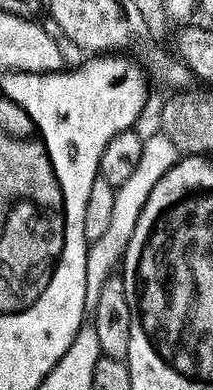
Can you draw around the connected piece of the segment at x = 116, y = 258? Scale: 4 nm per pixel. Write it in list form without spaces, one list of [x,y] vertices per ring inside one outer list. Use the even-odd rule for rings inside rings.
[[[161,132],[151,133],[142,143],[142,155],[140,161],[136,163],[136,169],[132,171],[132,176],[124,180],[115,189],[115,203],[112,209],[112,220],[109,221],[108,228],[105,229],[104,236],[100,236],[95,242],[89,243],[86,255],[86,301],[94,304],[98,299],[98,294],[104,288],[104,284],[115,273],[116,267],[121,261],[122,255],[128,248],[128,240],[132,240],[132,232],[136,228],[136,220],[140,220],[140,212],[152,192],[152,188],[174,167],[176,161],[176,151],[172,141]]]

